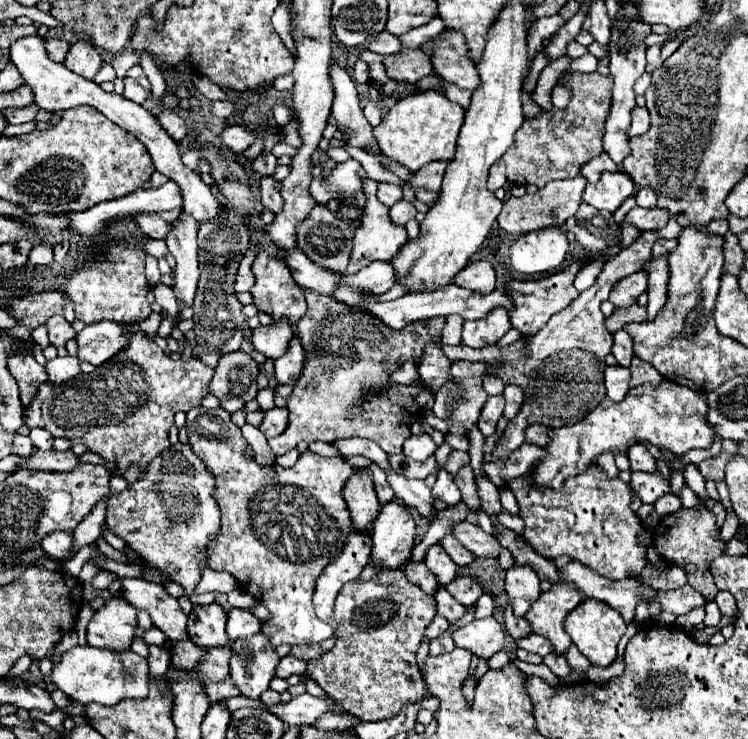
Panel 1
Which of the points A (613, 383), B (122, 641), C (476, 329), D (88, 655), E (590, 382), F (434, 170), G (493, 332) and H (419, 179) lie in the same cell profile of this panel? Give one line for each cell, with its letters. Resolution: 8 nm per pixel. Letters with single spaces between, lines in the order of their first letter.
A
B
C G
D
E
F H

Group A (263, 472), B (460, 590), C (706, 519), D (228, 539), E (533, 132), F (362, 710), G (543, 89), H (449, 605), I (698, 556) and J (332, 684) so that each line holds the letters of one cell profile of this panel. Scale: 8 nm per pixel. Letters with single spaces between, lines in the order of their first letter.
A D
B
C I
E
F J
G
H

